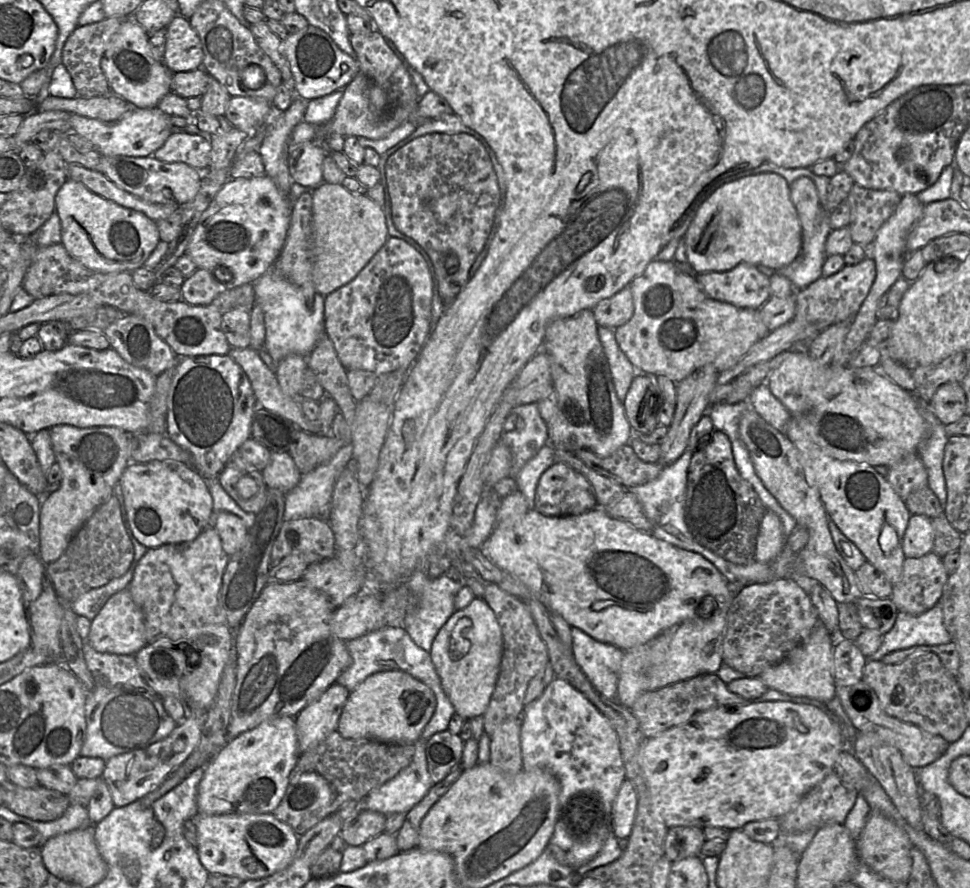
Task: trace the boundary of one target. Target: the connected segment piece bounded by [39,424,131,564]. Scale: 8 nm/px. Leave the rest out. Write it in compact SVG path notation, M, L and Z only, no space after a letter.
M59 424L49 429L62 478L59 490L42 500L39 556L45 564L56 561L94 511L112 495L130 459L130 434L113 426L77 428Z

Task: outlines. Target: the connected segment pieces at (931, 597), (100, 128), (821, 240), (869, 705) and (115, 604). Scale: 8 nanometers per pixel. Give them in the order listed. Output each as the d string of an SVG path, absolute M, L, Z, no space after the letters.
M934 551L918 558L905 558L901 578L893 585L890 599L898 611L911 615L923 614L939 602L948 577L942 558Z
M158 107L132 108L126 115L113 122L103 122L71 114L70 126L71 131L87 139L101 155L147 157L152 156L162 147L172 133L170 117Z
M824 210L821 212L819 224L809 241L802 242L799 256L788 266L773 269L776 274L787 277L795 290L803 289L822 277L822 266L827 258L825 243L832 231L828 214Z
M862 680L851 685L838 684L836 696L849 717L852 726L858 733L874 733L883 741L897 748L903 759L912 768L927 766L940 758L948 749L950 743L939 735L934 735L923 729L887 715L881 708L875 692Z
M128 588L111 596L99 614L91 620L87 641L98 652L119 655L135 655L148 645L144 614Z

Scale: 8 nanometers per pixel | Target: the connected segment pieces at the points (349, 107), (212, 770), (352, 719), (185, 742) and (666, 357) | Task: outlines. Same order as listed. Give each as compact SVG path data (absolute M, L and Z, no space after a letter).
M358 72L354 79L343 89L342 97L331 121L323 127L314 126L304 120L301 121L291 132L288 147L306 141L320 141L330 133L337 133L343 137L382 139L401 124L386 114L388 108L387 93L371 83L364 74Z
M295 717L263 721L227 742L205 765L197 788L198 813L272 814L286 792L289 776L300 757Z
M401 670L371 674L353 691L341 712L337 732L347 739L370 739L388 744L414 744L436 708L436 697L424 683Z
M208 710L189 711L184 721L166 738L109 758L102 778L108 785L114 806L125 806L141 799L178 768L197 747L207 716Z
M654 259L629 287L634 313L628 322L614 329L614 333L620 349L641 373L664 375L676 384L705 365L714 366L720 374L734 366L754 343L770 333L758 309L740 308L710 298L701 289L695 276L680 271L674 261Z

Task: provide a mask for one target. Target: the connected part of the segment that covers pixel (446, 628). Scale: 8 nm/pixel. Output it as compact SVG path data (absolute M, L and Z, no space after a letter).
M483 598L456 610L436 635L429 651L455 713L470 720L485 713L500 672L503 635L494 611Z

